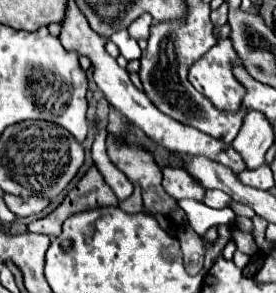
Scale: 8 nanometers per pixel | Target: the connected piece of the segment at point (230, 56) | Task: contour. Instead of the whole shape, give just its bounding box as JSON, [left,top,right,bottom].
[189,39,245,113]

